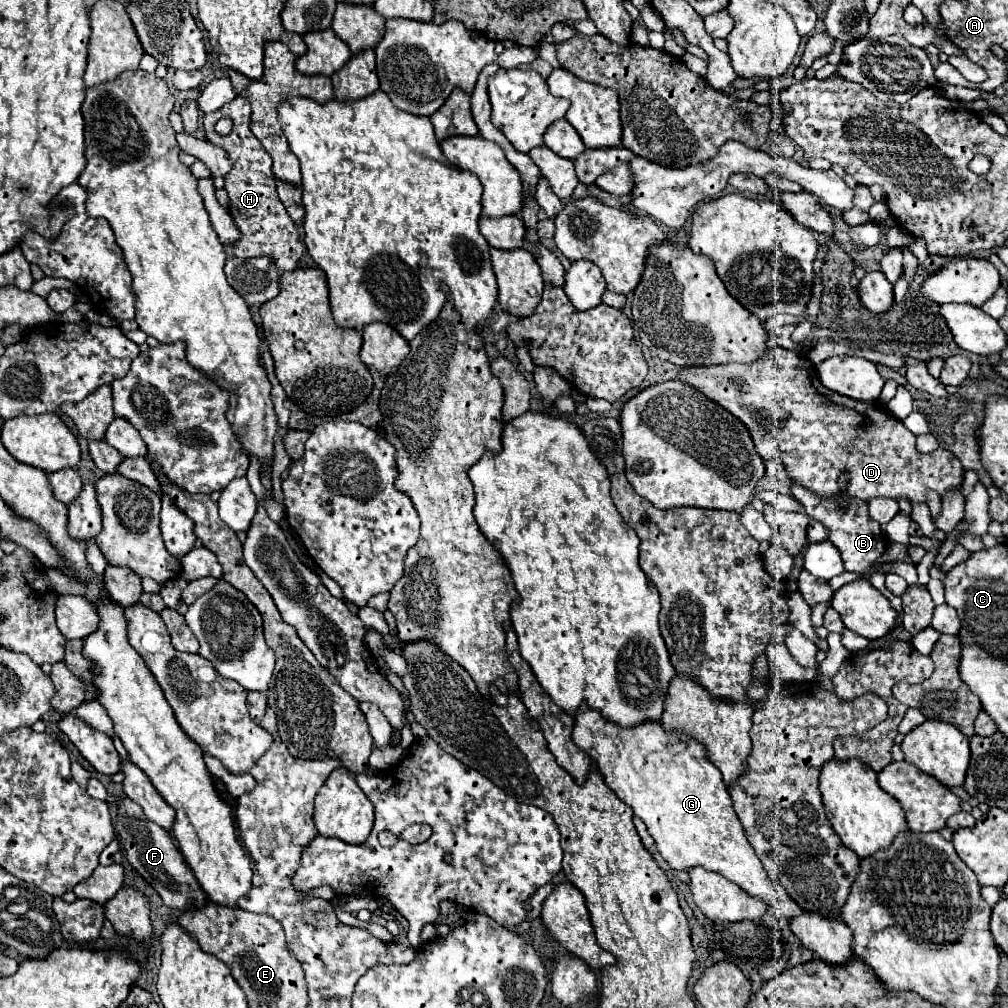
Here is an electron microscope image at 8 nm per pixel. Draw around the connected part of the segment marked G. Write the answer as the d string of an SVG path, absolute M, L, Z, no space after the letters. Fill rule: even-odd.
M581 704L575 714L573 742L595 760L605 784L645 822L659 854L673 870L701 866L719 872L787 920L805 912L785 894L783 886L765 874L765 866L761 866L753 846L749 846L733 810L733 800L729 800L721 772L709 762L703 744L683 734L665 734L657 722L619 728L597 710L587 708L587 704Z

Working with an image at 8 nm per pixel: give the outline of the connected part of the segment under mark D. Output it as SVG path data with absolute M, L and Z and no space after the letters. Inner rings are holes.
M769 348L761 358L751 364L727 362L717 366L683 366L677 376L679 382L687 386L695 386L697 392L705 394L709 400L717 402L725 410L729 410L735 418L739 418L753 442L757 454L767 462L771 458L781 458L785 470L789 472L789 480L799 486L807 486L807 490L821 494L823 498L843 498L845 500L863 500L871 498L905 498L909 502L927 502L927 494L933 490L941 498L947 492L959 490L963 482L963 466L949 450L935 450L931 454L923 454L917 450L917 436L905 428L901 420L891 416L883 406L857 402L855 398L841 396L837 392L821 386L815 366L811 364L805 352L793 352L787 348ZM847 470L851 474L851 482L845 490L839 490L837 478Z

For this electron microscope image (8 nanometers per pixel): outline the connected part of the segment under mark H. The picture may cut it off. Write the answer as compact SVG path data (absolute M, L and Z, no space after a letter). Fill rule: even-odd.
M237 96L235 100L227 102L215 112L205 114L205 134L207 140L219 148L223 148L229 154L229 160L233 164L233 170L225 176L225 190L229 194L229 214L241 232L239 240L231 246L233 254L237 258L253 258L253 256L269 256L277 270L287 272L297 268L299 258L305 252L303 242L299 240L297 228L293 220L289 218L285 206L277 198L277 186L271 172L271 156L265 152L261 142L253 136L249 130L251 124L251 106L249 100L243 96ZM221 118L233 120L233 130L227 136L221 136L215 132L215 122Z

